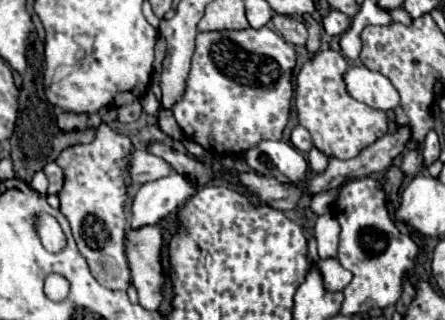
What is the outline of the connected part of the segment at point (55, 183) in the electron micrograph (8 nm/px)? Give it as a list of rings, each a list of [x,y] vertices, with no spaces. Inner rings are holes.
[[[52,162],[52,164],[46,164],[46,166],[44,166],[44,174],[46,174],[48,180],[50,180],[48,194],[58,194],[60,188],[62,188],[62,182],[64,182],[64,172],[62,172],[62,168],[60,168],[56,162]]]

